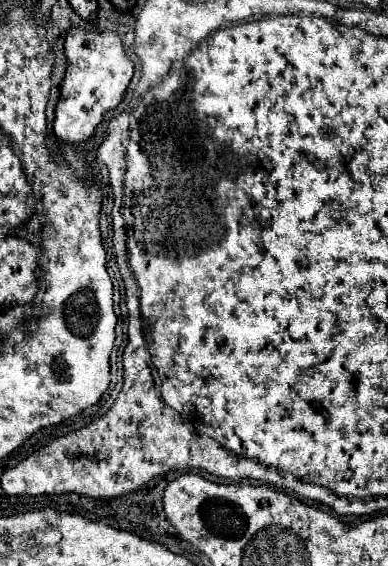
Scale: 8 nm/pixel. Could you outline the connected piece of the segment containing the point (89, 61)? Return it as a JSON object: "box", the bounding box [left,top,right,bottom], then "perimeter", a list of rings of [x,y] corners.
{"box":[54,28,134,146],"perimeter":[[[72,28],[66,36],[66,78],[60,88],[60,100],[56,104],[56,120],[54,120],[54,136],[56,142],[66,146],[82,144],[90,136],[96,134],[98,124],[102,124],[104,114],[116,108],[134,74],[134,62],[124,50],[124,44],[114,30],[82,30]]]}

